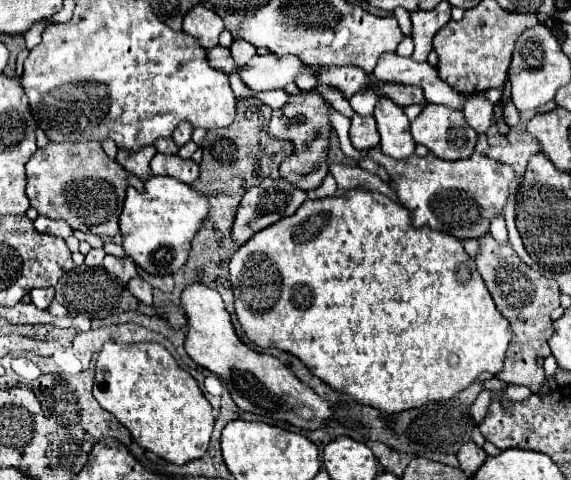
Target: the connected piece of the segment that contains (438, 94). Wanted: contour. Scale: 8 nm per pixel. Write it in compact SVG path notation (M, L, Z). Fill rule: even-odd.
M383 53L375 65L375 75L381 81L419 85L425 91L429 103L449 105L449 109L461 111L465 107L465 101L469 99L463 93L457 93L449 85L445 85L435 67L431 67L429 63L417 63L413 59L399 57L397 53Z

